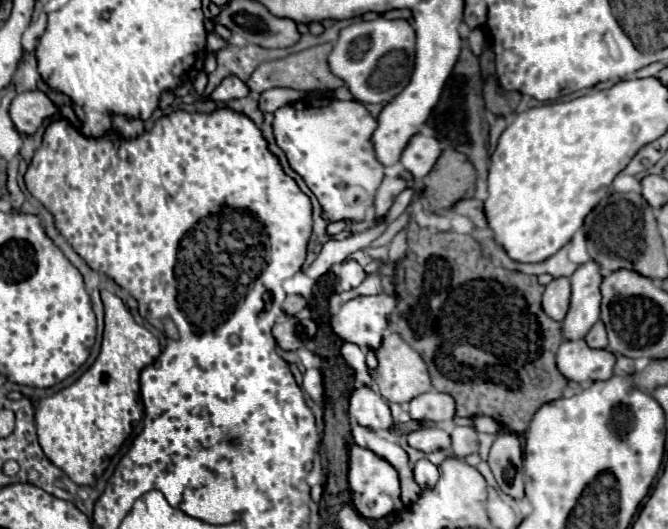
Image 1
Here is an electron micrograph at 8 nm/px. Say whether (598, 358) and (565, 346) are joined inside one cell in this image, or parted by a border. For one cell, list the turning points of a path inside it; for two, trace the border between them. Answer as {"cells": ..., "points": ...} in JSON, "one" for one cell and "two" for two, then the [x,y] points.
{"cells":"one","points":[[565,357]]}

